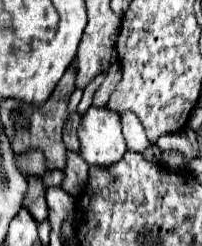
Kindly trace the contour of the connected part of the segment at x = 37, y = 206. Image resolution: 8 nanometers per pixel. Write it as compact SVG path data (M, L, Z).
M32 175L28 179L28 191L24 197L24 207L32 213L32 217L42 223L48 217L48 207L46 207L46 199L44 199L44 181L36 175Z

